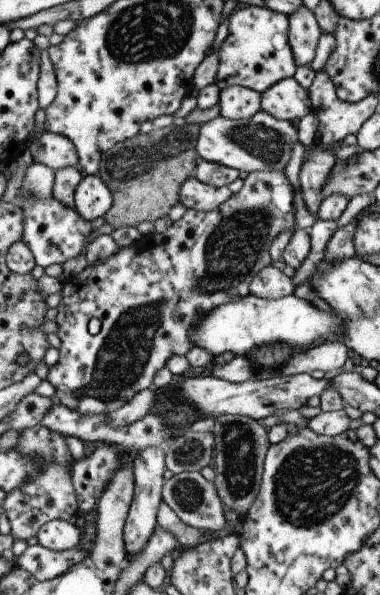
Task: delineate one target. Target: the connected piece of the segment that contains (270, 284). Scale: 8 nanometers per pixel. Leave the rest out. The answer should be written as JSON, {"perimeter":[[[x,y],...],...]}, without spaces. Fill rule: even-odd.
{"perimeter":[[[269,264],[252,277],[249,295],[276,300],[293,294],[293,290],[291,277]]]}

